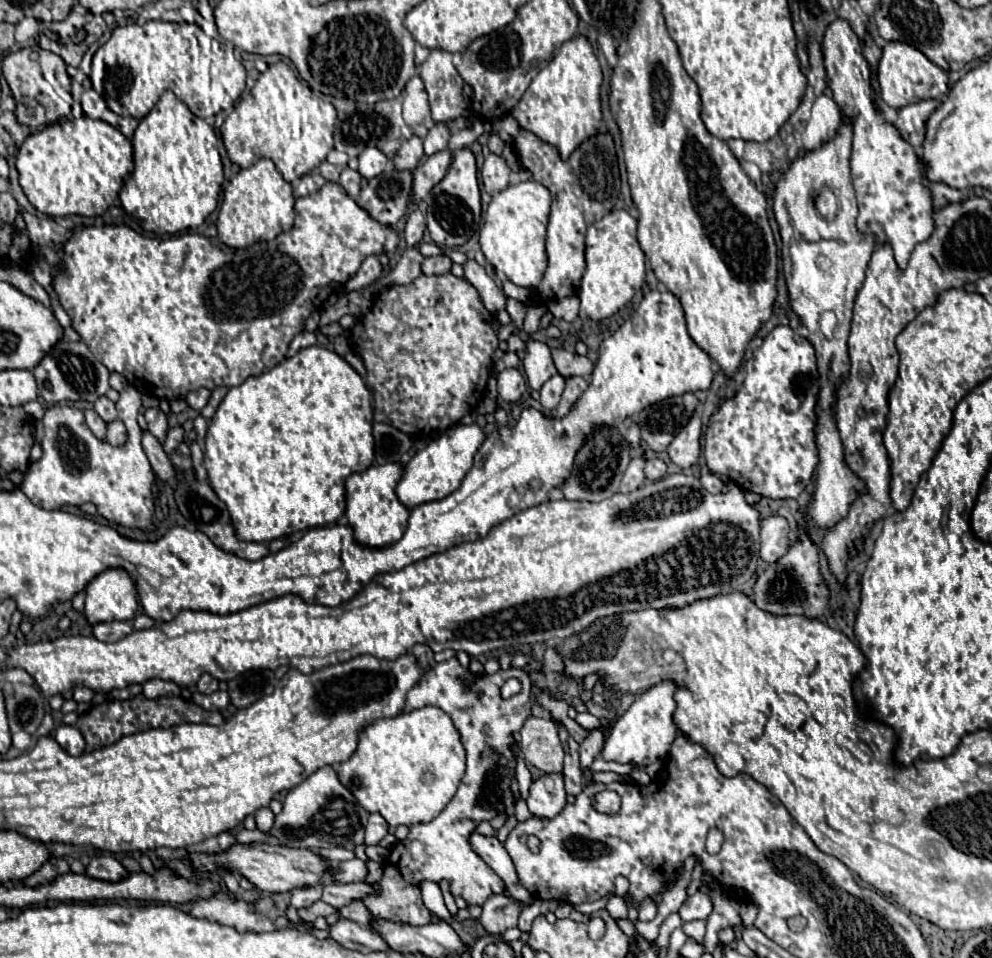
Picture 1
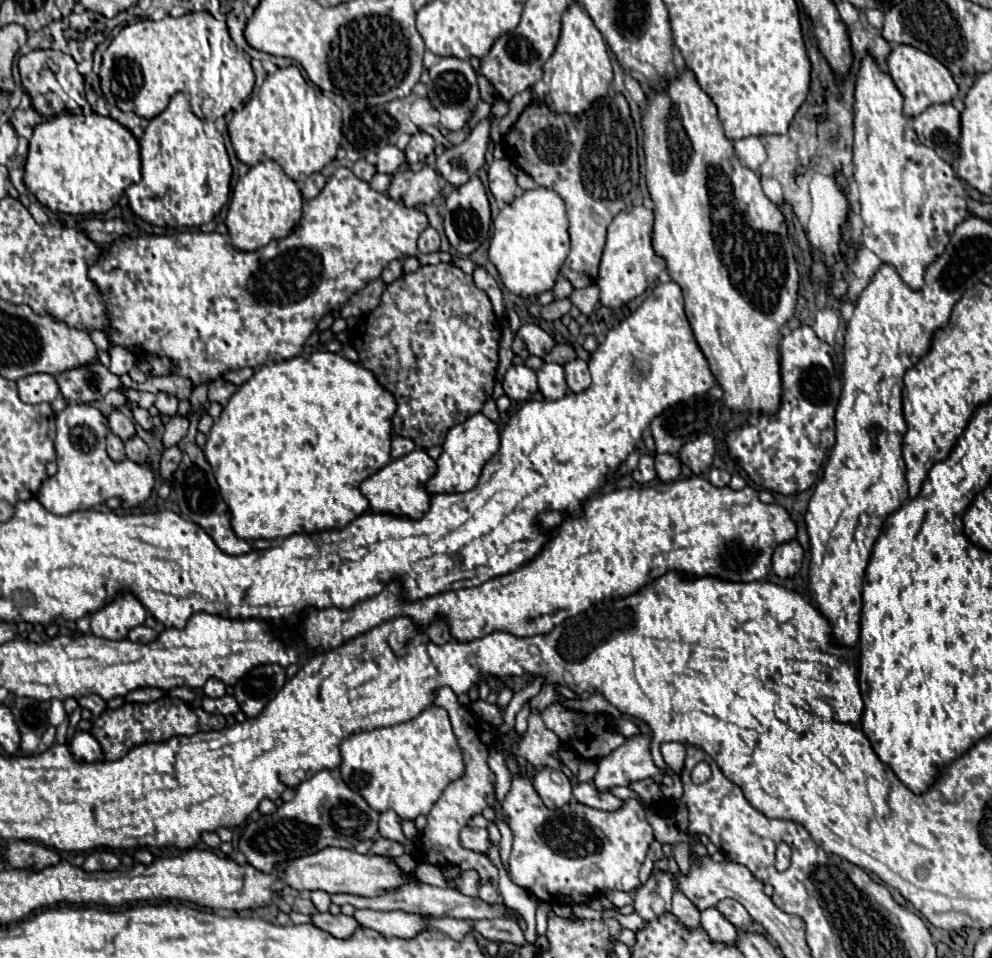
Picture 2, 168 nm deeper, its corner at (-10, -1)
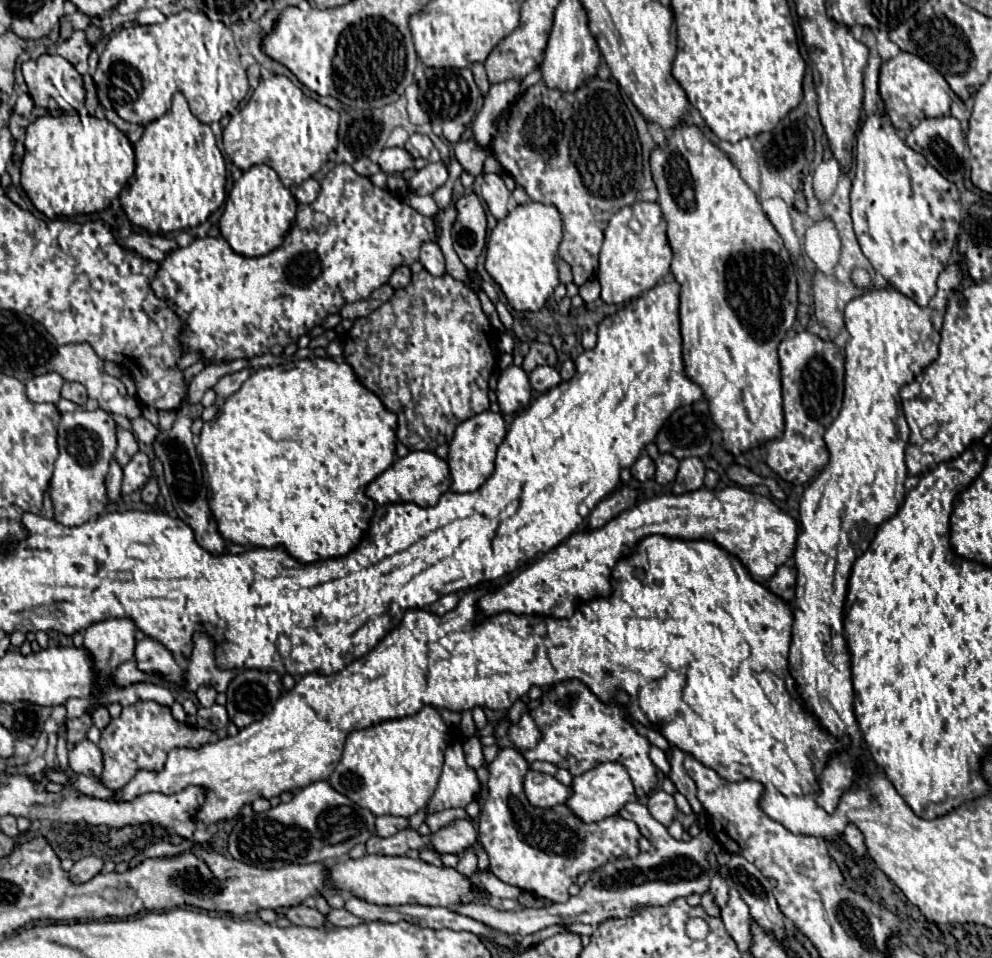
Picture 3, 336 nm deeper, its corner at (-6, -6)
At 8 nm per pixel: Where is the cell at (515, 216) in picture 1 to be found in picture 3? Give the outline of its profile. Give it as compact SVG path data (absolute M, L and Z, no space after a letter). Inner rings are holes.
M528 202L508 212L490 232L486 270L506 294L514 310L538 312L558 286L558 246L564 234L560 212L550 204Z

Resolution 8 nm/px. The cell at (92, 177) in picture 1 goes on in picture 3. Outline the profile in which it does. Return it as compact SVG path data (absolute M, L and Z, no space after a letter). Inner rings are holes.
M77 113L44 116L26 128L26 154L22 158L22 188L32 204L48 218L73 217L80 214L102 212L128 184L134 174L134 150L124 132L108 120L94 116L82 118Z

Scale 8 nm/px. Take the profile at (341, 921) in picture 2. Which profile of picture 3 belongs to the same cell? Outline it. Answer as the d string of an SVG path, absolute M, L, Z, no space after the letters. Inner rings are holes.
M294 906L286 912L286 918L296 924L296 926L312 926L312 928L322 928L330 926L328 920L316 910L316 908L306 908L306 906Z

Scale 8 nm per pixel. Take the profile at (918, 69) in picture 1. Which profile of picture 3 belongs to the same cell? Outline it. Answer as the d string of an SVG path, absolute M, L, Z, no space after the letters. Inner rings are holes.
M900 52L896 58L890 58L882 64L880 96L884 100L884 108L892 124L904 132L912 130L922 118L936 118L950 114L950 104L952 104L950 86L944 80L944 76L928 62L910 52Z

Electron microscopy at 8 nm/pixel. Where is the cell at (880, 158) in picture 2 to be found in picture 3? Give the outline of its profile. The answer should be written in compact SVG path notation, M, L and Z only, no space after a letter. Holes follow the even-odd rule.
M870 114L856 138L856 174L850 188L852 222L858 244L872 268L898 292L926 306L936 294L936 278L948 264L962 224L960 190L904 144L886 114Z

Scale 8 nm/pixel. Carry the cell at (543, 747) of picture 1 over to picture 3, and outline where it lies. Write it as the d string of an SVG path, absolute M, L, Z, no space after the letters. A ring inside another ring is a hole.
M524 714L516 726L510 726L510 740L516 750L524 752L540 742L540 730L536 728L536 722Z

